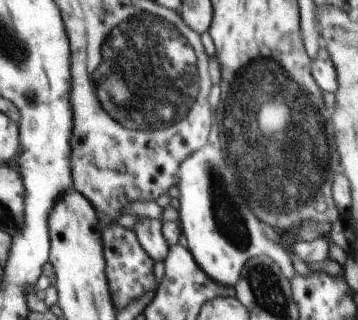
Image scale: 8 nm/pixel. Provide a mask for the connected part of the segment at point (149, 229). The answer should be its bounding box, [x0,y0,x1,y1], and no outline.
[134,217,171,264]

